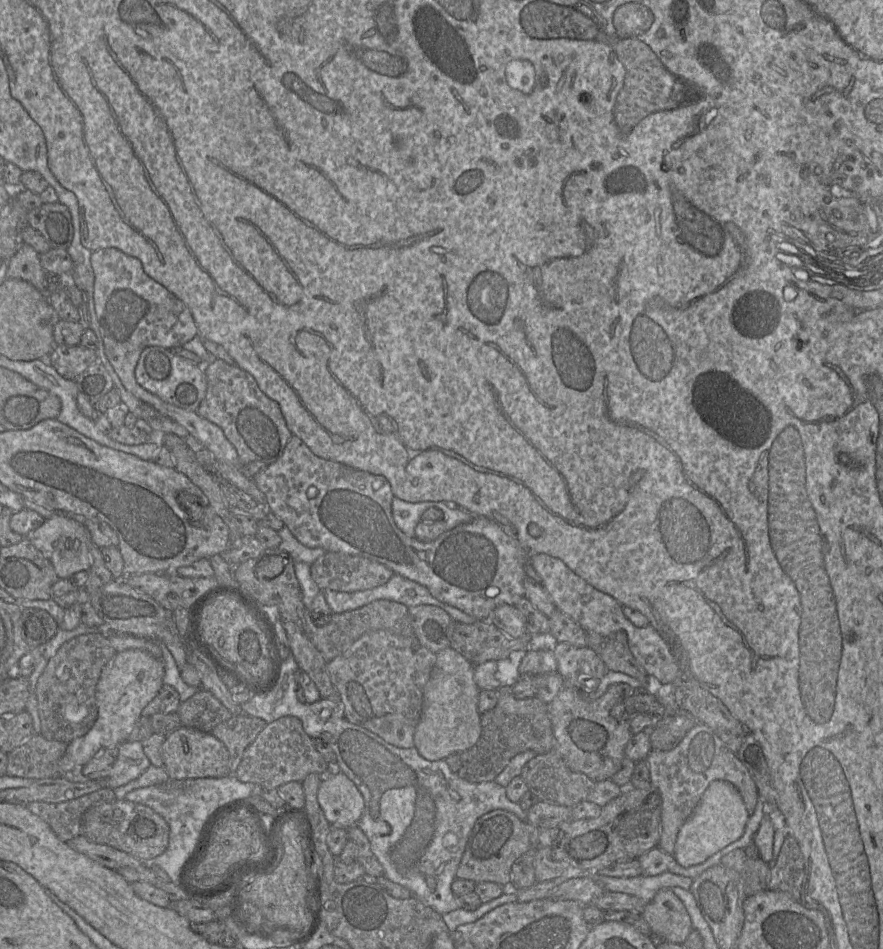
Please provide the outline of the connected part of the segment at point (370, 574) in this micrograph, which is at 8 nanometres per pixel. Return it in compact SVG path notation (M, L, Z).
M326 552L310 565L313 581L320 590L355 592L372 589L389 581L394 572L385 565L361 556Z

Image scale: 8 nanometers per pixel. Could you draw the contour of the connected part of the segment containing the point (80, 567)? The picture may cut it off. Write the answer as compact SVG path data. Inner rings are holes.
M56 512L24 538L28 539L51 562L59 579L69 579L73 574L88 571L91 567L88 529L82 519Z

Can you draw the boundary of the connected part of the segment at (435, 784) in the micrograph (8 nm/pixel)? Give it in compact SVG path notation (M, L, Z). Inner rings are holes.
M290 654L282 662L280 677L275 688L266 694L252 695L248 701L241 704L242 711L247 715L263 719L267 724L285 716L297 717L312 739L321 738L331 745L341 771L356 784L362 793L365 807L357 825L367 836L372 852L384 869L384 876L406 887L412 892L413 897L441 914L450 933L460 925L475 922L498 906L516 902L517 889L504 886L501 896L487 903L481 903L474 911L467 911L460 908L459 898L452 892L451 886L456 878L467 840L478 818L490 811L501 809L515 814L522 821L528 821L527 813L519 803L508 799L505 787L514 777L520 776L523 766L538 754L531 750L519 753L509 761L494 781L470 783L453 773L446 760L427 760L415 747L399 748L387 743L373 732L350 723L344 717L343 707L338 707L331 700L320 698L310 704L300 702L297 698L295 680L295 672L298 669L294 656ZM322 709L330 711L328 719L321 718Z

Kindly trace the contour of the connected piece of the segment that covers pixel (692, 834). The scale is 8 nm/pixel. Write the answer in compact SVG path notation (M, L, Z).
M722 780L712 781L692 815L678 832L674 851L675 861L685 868L702 864L729 844L740 839L749 817L743 798L732 784Z

